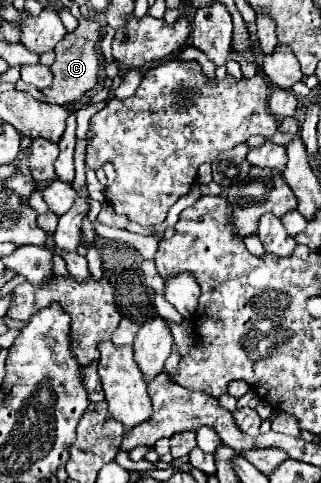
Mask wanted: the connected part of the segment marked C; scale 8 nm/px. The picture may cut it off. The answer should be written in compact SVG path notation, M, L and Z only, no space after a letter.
M81 18L77 30L71 34L65 34L65 38L55 46L55 62L51 64L53 72L53 84L43 90L47 100L51 104L71 104L79 100L87 90L91 90L97 84L97 72L101 68L101 52L99 52L99 42L101 42L101 24L95 20Z

